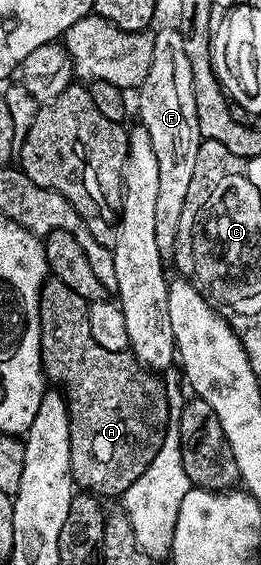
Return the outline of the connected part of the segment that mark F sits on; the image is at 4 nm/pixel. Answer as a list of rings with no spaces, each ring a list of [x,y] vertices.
[[[176,27],[165,28],[154,35],[155,54],[151,70],[139,89],[141,95],[140,127],[151,134],[151,150],[159,162],[159,194],[155,198],[155,242],[162,258],[172,257],[175,234],[191,177],[195,174],[195,158],[201,145],[199,122],[195,118],[195,94],[191,86],[191,62],[183,51],[183,38]]]

